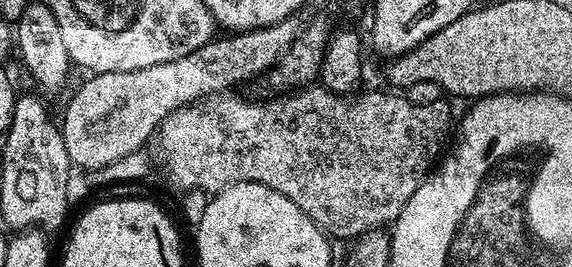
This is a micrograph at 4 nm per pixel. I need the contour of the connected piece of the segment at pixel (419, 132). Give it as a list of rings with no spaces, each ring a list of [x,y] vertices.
[[[313,83],[307,87],[272,95],[276,97],[268,97],[265,101],[251,101],[248,97],[239,97],[239,92],[236,91],[213,93],[211,96],[203,97],[191,105],[184,105],[180,109],[174,110],[173,113],[164,118],[154,134],[156,153],[160,156],[160,161],[164,164],[169,179],[180,188],[180,191],[200,189],[203,193],[215,195],[221,189],[225,189],[225,187],[234,183],[250,183],[251,181],[262,183],[266,187],[278,191],[278,195],[286,195],[286,199],[290,199],[290,203],[294,203],[294,207],[301,209],[315,225],[319,225],[325,234],[331,235],[333,238],[336,236],[355,239],[361,233],[379,229],[396,220],[396,216],[402,211],[402,207],[406,207],[406,203],[410,203],[410,195],[414,195],[414,191],[418,191],[418,187],[423,183],[424,178],[437,164],[438,158],[445,148],[444,132],[451,125],[453,128],[454,125],[452,109],[447,105],[447,103],[449,104],[447,100],[441,99],[434,103],[415,105],[408,101],[407,96],[401,95],[399,92],[388,92],[392,93],[362,94],[363,92],[361,92],[359,95],[341,95],[330,92],[329,89],[324,88],[319,83]]]

